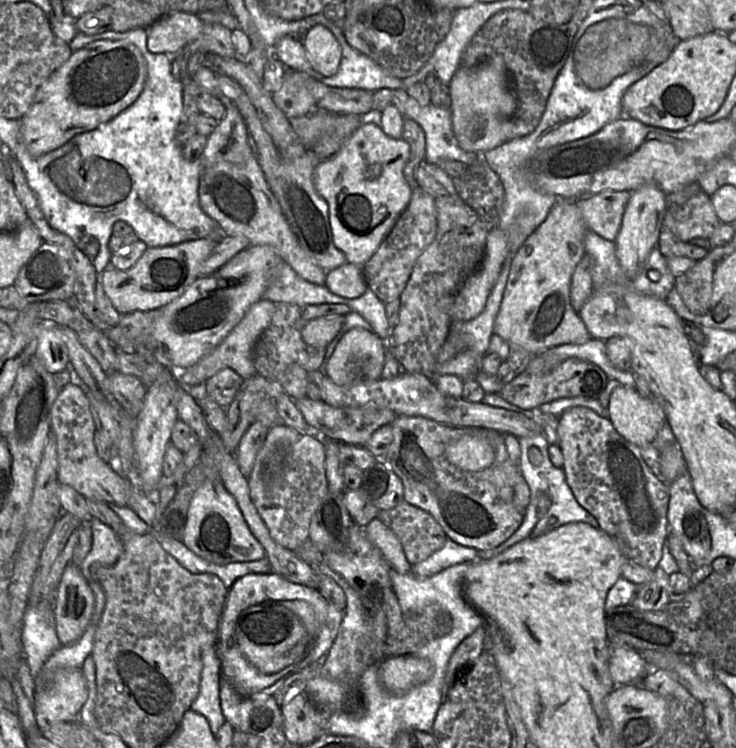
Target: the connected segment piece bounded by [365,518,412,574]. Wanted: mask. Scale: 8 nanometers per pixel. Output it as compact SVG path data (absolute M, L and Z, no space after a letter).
M378 518L365 528L369 540L381 551L391 569L400 574L412 573L412 566L407 561L400 541L394 532Z

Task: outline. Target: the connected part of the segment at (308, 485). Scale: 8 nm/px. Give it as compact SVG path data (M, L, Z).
M278 424L270 428L248 477L250 497L279 545L295 552L309 538L312 517L328 492L324 441Z

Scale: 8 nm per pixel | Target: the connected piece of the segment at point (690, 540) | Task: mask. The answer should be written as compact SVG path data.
M688 472L679 476L672 483L668 484L668 486L670 492L667 512L669 530L680 539L684 550L695 566L695 582L700 582L713 571L709 566L703 565L704 559L708 556L712 545L709 527L705 518L704 507L699 502L694 491L691 476Z

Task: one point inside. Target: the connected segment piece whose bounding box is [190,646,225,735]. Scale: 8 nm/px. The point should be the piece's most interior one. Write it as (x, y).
(207, 703)

